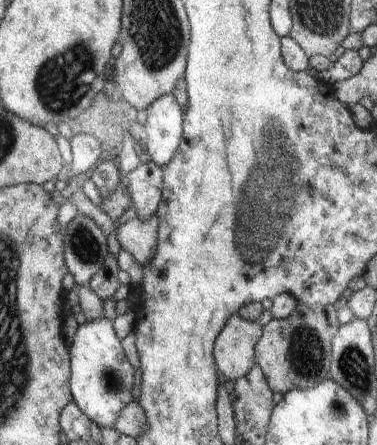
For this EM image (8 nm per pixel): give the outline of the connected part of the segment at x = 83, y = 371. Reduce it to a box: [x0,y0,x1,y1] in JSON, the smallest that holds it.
[68,318,134,429]

